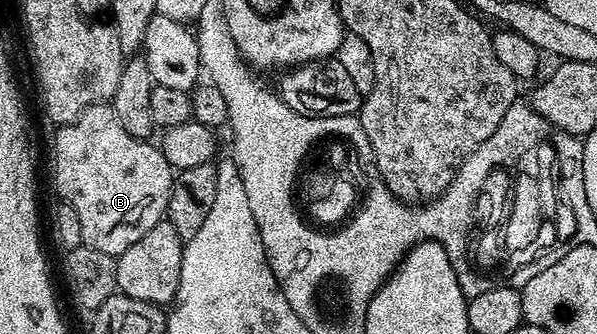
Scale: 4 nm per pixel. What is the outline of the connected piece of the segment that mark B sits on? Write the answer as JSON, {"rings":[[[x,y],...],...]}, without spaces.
{"rings":[[[107,102],[85,108],[77,120],[54,131],[55,190],[81,219],[83,245],[118,256],[153,224],[164,221],[176,175],[154,141],[129,136],[116,125],[117,115]]]}

